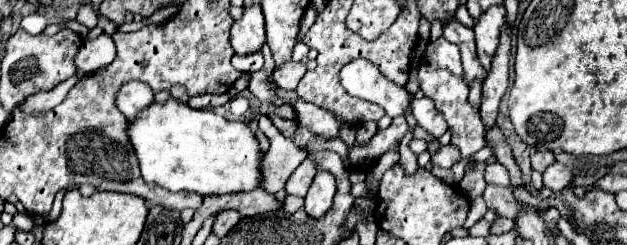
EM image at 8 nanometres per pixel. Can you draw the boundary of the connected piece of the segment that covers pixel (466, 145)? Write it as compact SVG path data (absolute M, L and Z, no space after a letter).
M444 36L428 42L418 68L418 82L424 96L432 98L436 108L444 114L448 126L452 128L452 144L460 148L462 158L470 158L474 152L478 152L484 146L484 124L480 120L478 110L474 110L468 104L468 86L464 84L462 78L458 46L450 44Z

